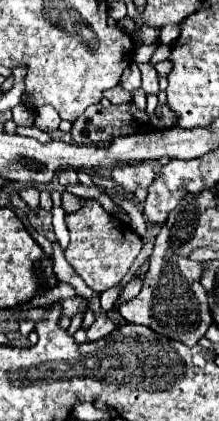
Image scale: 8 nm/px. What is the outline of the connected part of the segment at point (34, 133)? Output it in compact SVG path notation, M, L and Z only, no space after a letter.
M31 125L31 127L17 127L17 133L25 135L25 137L35 137L37 141L43 141L43 143L51 141L51 137L47 133L43 133L41 129L37 129L35 125Z

